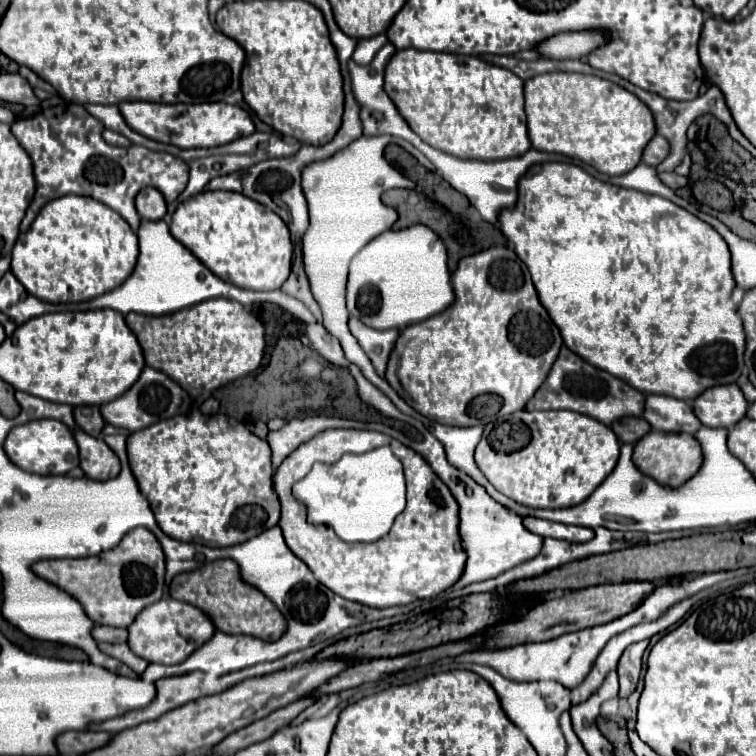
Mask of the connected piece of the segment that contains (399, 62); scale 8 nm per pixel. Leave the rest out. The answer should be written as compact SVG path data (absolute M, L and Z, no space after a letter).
M414 48L396 50L384 70L384 90L408 126L432 148L450 152L460 158L478 160L512 158L530 150L524 114L524 82L516 78L516 74L500 66L492 66L476 56L420 52Z

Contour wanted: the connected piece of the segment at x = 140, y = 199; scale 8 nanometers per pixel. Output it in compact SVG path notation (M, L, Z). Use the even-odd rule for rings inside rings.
M144 188L136 196L136 210L144 220L162 220L166 214L164 196L156 188Z

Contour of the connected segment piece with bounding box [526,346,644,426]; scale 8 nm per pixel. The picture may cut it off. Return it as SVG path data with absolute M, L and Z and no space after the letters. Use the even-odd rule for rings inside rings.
M562 346L548 378L544 380L540 390L536 390L536 394L526 404L526 408L528 410L572 410L610 426L616 418L622 418L622 416L642 416L644 394L628 386L624 380L584 362L578 354Z

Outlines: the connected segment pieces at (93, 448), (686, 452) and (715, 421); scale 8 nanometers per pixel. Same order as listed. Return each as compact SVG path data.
M74 430L74 440L80 448L80 468L92 480L110 480L120 472L118 456L106 446L102 438Z
M650 432L644 438L640 438L634 444L634 464L660 484L668 484L672 488L682 486L686 478L692 478L692 474L698 472L702 464L702 450L698 446L698 440L692 434L670 434L670 432Z
M736 384L704 390L692 402L692 410L696 418L710 428L734 426L740 418L744 418L746 408L748 402L744 400L744 394Z

